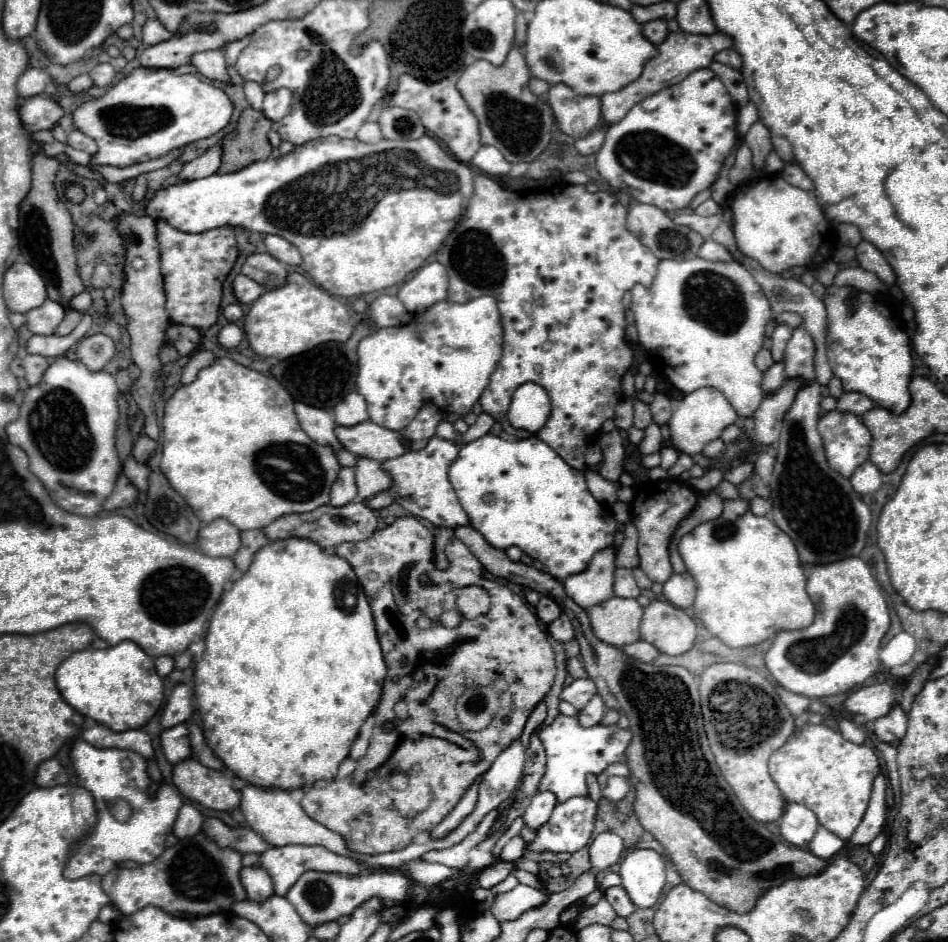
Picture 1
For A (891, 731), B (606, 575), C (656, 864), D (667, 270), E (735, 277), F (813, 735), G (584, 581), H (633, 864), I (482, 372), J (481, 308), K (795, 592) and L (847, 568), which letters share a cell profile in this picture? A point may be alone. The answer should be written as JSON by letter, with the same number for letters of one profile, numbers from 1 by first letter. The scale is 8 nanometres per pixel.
{"A":1,"B":2,"C":3,"D":4,"E":4,"F":5,"G":2,"H":3,"I":6,"J":6,"K":7,"L":8}

